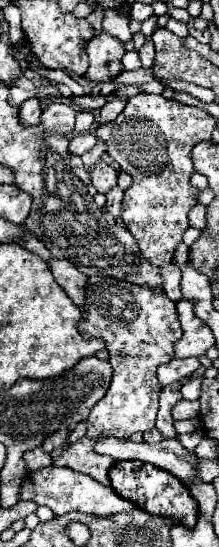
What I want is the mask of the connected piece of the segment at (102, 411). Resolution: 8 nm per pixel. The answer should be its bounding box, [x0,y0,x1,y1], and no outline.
[79,275,183,439]

